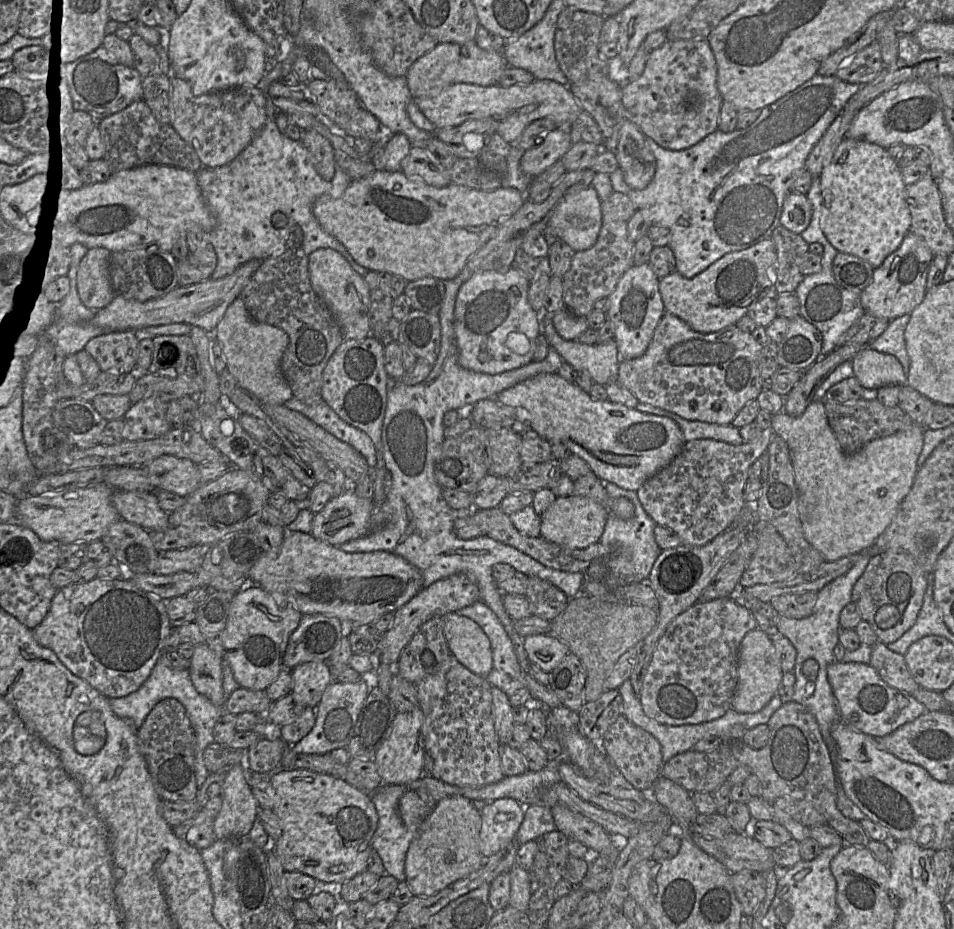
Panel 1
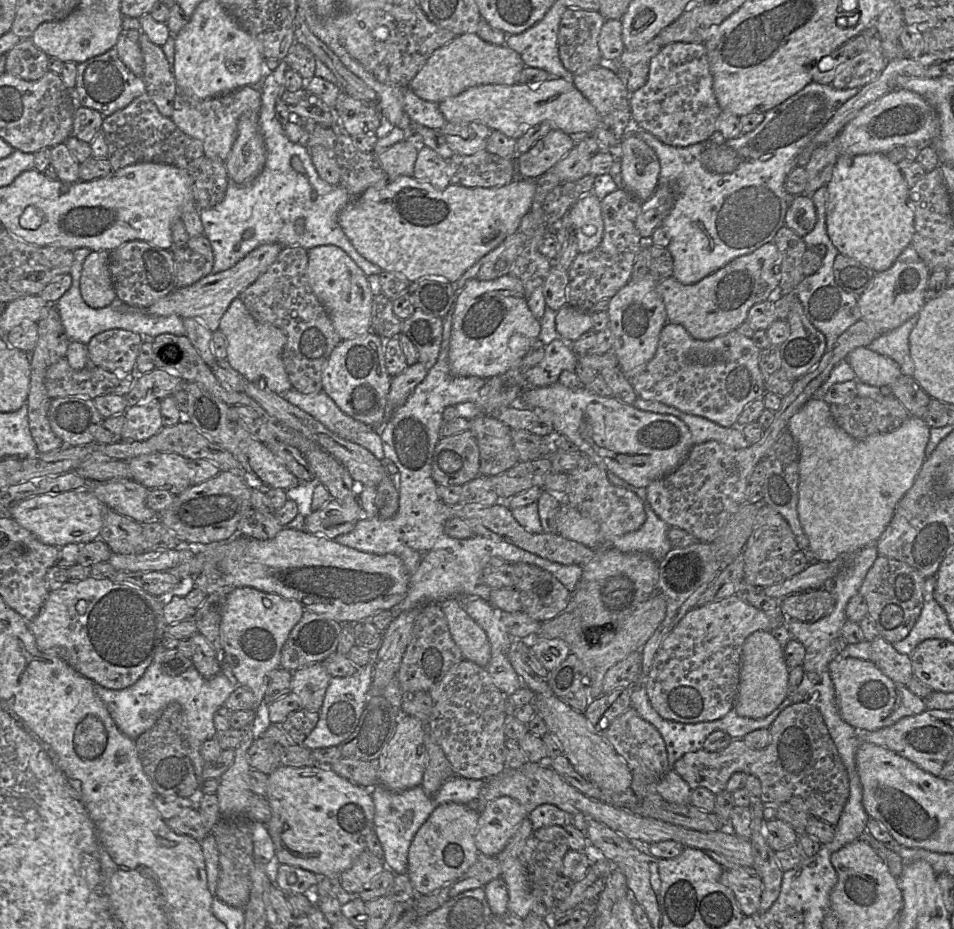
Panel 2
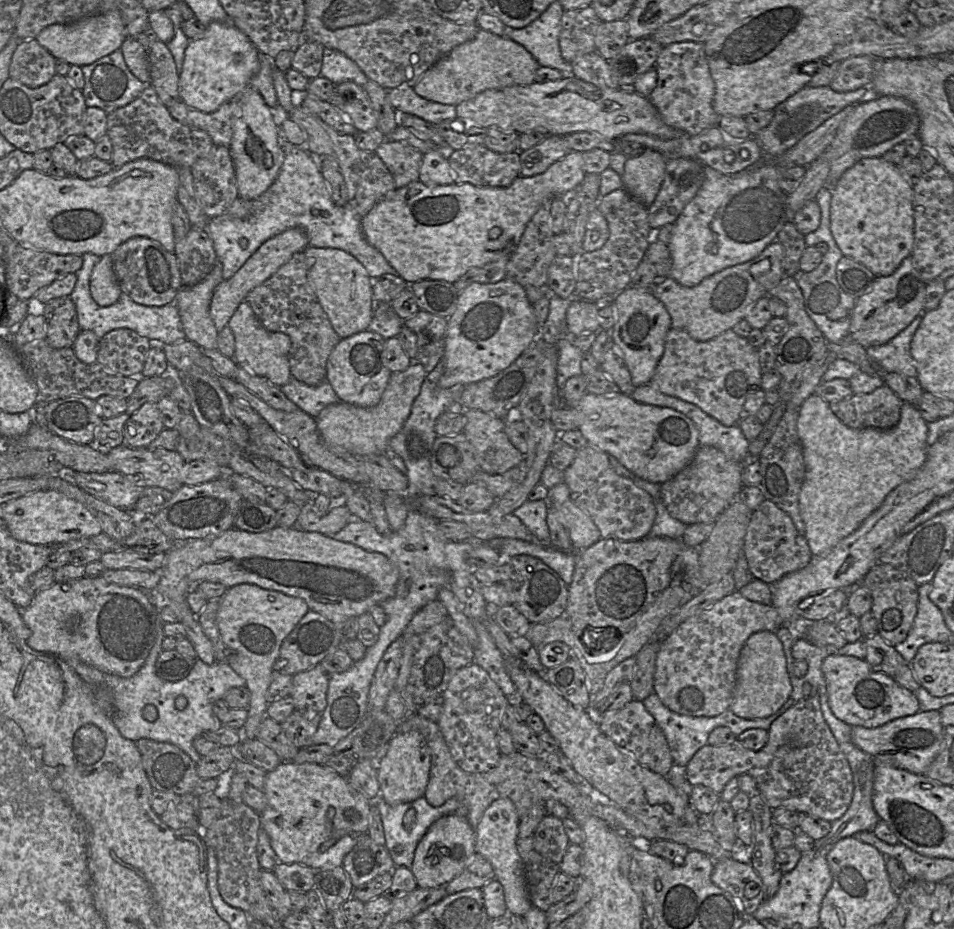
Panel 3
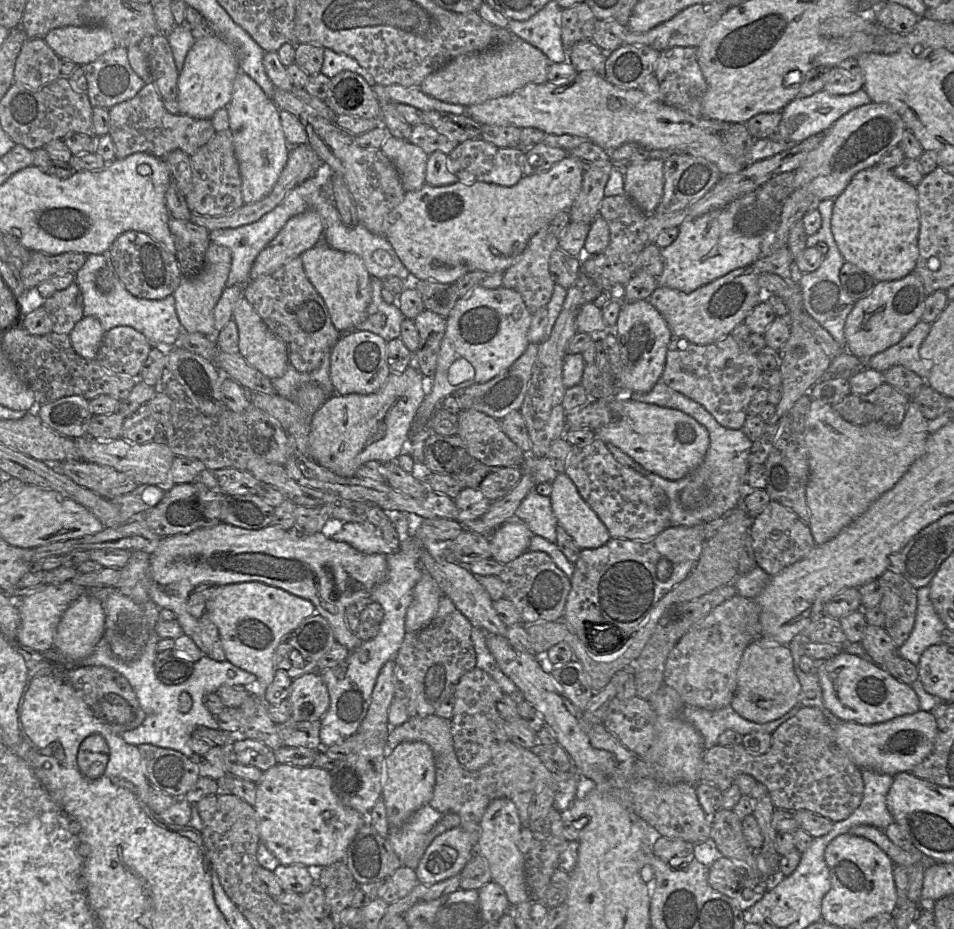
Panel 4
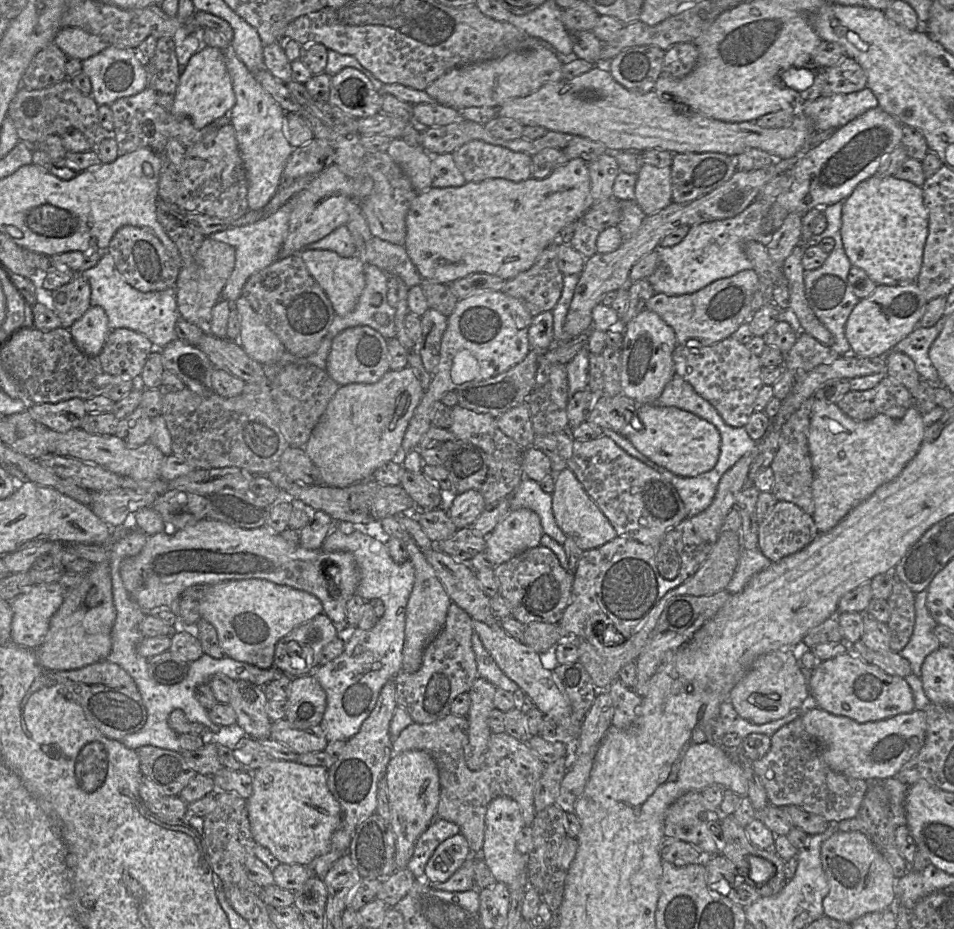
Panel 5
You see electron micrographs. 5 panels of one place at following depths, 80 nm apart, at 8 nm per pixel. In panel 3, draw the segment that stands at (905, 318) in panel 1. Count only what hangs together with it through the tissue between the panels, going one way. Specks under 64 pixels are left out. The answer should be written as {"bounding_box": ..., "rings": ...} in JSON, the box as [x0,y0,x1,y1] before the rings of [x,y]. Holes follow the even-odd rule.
{"bounding_box":[866,315,922,377],"rings":[[[918,315],[889,342],[866,348],[869,358],[880,373],[897,372],[909,377],[917,377],[917,362],[911,355],[910,345],[921,321],[922,315]]]}

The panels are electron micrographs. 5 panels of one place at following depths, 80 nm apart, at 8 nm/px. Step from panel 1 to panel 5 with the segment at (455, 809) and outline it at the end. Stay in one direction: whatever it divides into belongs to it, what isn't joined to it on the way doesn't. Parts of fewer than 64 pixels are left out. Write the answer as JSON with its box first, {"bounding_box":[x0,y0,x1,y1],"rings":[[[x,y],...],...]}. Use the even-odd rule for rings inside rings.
{"bounding_box":[425,833,472,883],"rings":[[[458,833],[444,840],[425,866],[425,878],[430,883],[447,881],[472,855],[467,839]]]}

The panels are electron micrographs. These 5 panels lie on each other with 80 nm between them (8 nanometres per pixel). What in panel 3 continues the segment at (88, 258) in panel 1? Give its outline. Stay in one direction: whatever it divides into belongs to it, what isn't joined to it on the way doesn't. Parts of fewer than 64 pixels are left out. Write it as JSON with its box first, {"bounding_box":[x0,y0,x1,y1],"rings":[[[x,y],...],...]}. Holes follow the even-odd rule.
{"bounding_box":[89,255,121,307],"rings":[[[104,255],[94,266],[89,282],[93,300],[102,307],[114,304],[121,290],[115,276],[110,255]]]}

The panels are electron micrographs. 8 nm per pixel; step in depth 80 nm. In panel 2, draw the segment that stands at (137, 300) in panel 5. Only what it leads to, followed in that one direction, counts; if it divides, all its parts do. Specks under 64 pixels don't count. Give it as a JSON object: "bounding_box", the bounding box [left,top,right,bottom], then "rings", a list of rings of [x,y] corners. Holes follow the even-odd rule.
{"bounding_box":[54,248,186,345],"rings":[[[77,248],[73,250],[74,262],[70,271],[72,285],[70,289],[54,304],[70,342],[80,342],[87,345],[94,336],[112,329],[132,331],[138,333],[145,339],[150,340],[165,333],[176,336],[186,335],[183,319],[177,315],[153,316],[146,312],[145,308],[147,307],[135,307],[121,302],[118,299],[105,308],[93,309],[89,307],[81,296],[80,278],[83,263],[91,252],[92,250],[89,248]]]}

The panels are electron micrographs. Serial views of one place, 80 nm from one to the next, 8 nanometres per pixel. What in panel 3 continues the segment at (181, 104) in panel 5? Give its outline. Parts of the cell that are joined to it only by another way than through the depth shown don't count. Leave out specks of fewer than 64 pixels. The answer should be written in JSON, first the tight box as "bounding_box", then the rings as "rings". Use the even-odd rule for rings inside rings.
{"bounding_box":[178,21,260,112],"rings":[[[218,21],[209,23],[195,38],[189,39],[184,50],[182,68],[178,73],[179,97],[188,107],[201,112],[213,112],[223,103],[235,98],[250,86],[251,79],[260,68],[259,51],[251,40],[233,24]]]}

